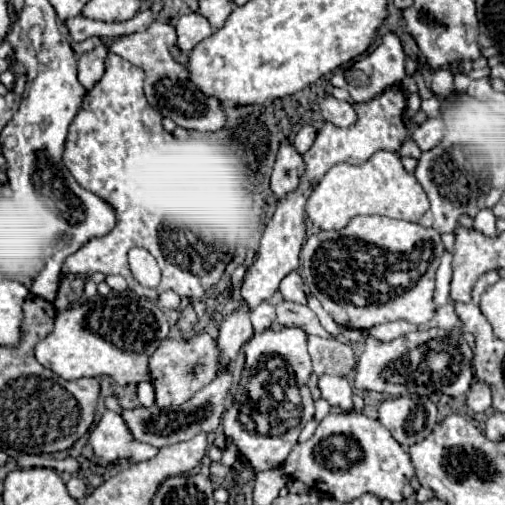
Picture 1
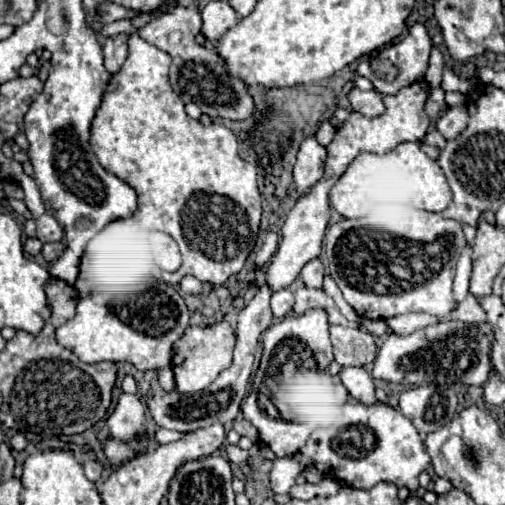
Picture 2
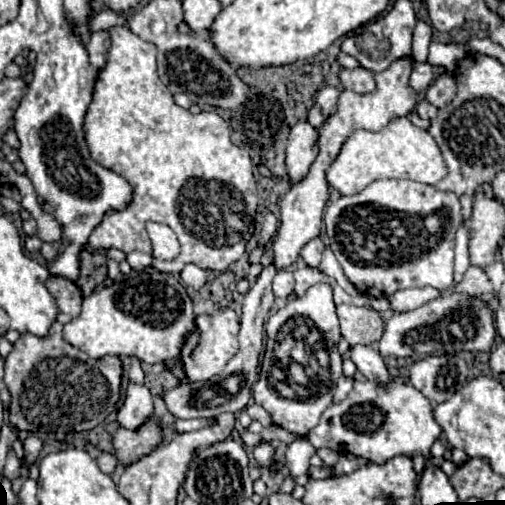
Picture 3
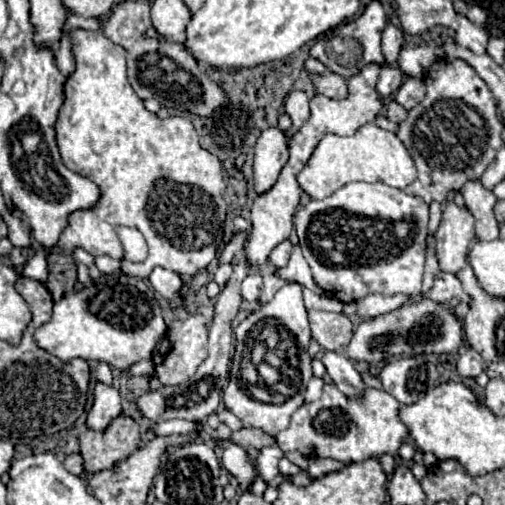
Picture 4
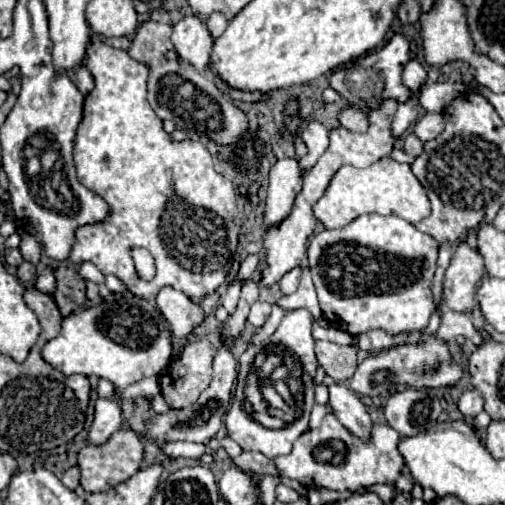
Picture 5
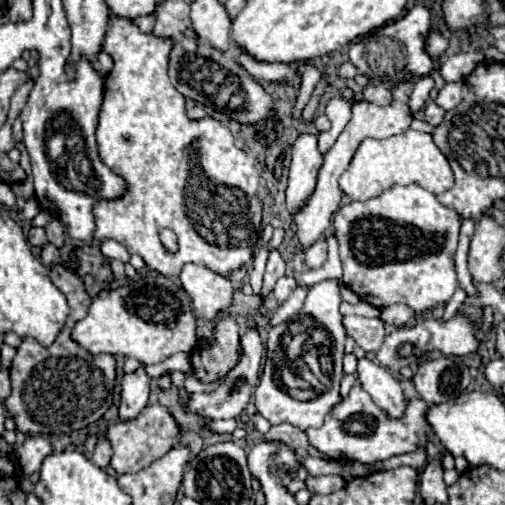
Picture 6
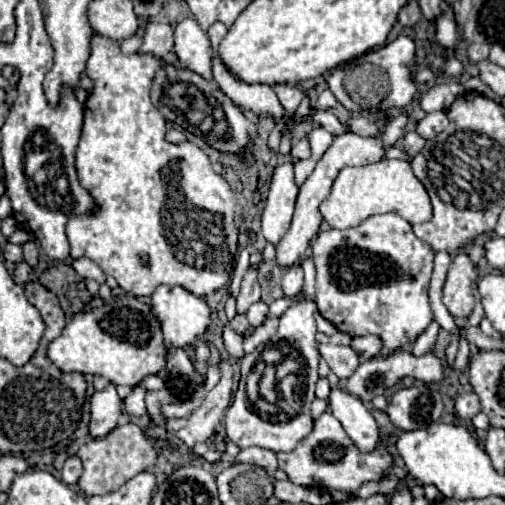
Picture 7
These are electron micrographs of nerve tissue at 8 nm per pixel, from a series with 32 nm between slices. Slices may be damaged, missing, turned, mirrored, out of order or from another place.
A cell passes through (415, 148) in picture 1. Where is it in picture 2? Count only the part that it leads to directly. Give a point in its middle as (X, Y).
(435, 138)

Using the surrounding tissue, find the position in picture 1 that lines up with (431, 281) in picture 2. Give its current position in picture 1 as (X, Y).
(410, 291)

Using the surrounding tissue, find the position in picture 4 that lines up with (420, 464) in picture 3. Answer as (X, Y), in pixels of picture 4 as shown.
(389, 468)

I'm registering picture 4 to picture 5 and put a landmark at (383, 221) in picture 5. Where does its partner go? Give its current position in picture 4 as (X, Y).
(370, 188)

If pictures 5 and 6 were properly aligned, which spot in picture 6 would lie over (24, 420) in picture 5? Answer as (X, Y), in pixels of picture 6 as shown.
(53, 401)

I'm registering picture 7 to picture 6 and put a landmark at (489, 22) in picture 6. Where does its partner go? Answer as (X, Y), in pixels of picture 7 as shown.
(471, 53)

